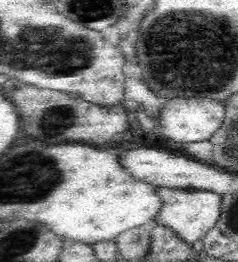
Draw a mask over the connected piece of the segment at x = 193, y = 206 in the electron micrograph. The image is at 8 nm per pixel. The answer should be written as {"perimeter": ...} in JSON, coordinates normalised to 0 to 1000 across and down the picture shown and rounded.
{"perimeter":[[[664,714],[689,790],[681,813],[651,840],[651,855],[676,855],[723,870],[769,916],[811,935],[828,916],[853,916],[870,885],[908,866],[933,798],[933,748],[903,733],[752,725]]]}

